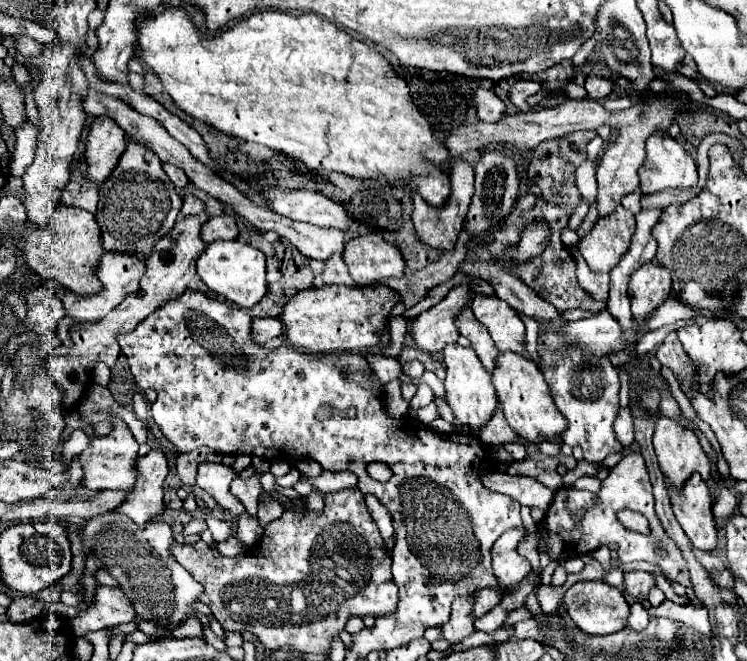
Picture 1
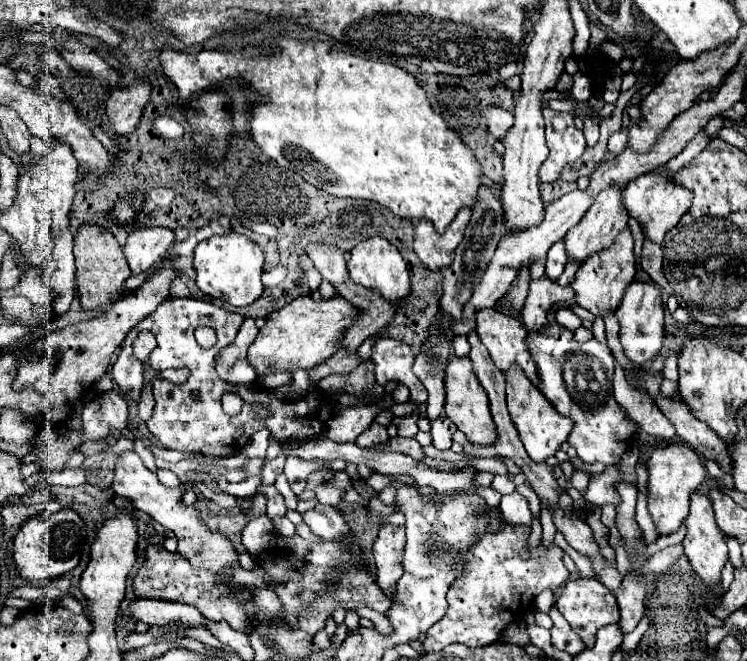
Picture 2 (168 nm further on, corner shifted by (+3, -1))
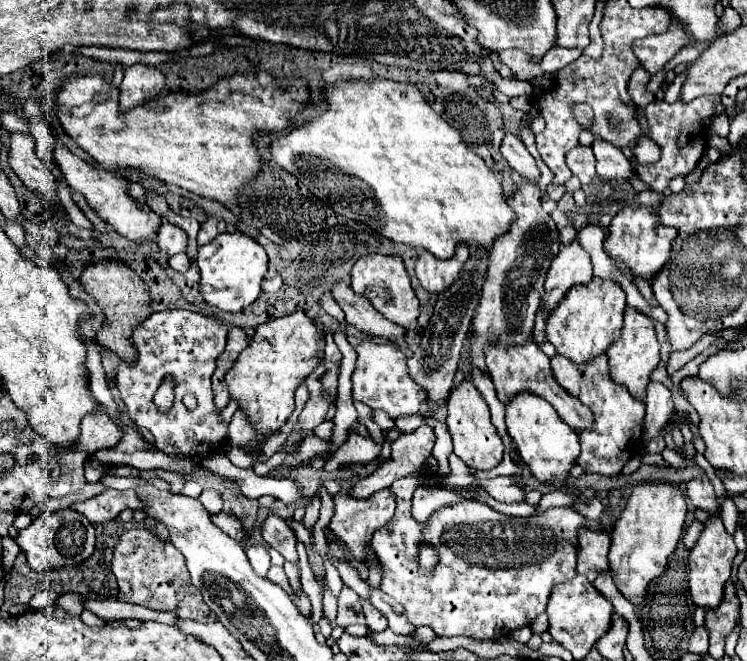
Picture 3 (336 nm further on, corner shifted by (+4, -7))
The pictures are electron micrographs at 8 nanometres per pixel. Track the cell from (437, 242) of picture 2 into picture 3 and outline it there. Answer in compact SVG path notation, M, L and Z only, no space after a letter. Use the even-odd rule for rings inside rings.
M458 245L456 255L452 259L436 259L428 251L424 251L416 261L416 275L420 279L420 285L434 295L444 293L462 273L464 263L468 261L470 253L466 245Z

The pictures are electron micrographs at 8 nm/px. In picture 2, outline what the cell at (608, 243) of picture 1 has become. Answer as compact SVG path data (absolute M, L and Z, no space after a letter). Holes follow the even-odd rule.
M629 227L623 229L623 233L619 233L613 241L613 245L601 253L591 255L581 267L576 263L566 265L562 275L555 281L564 287L571 283L571 287L577 293L577 305L581 305L583 309L591 311L593 315L603 315L605 311L615 311L625 287L633 281L635 277L635 257L633 257L633 237ZM579 268L579 271L577 269ZM577 271L577 273L576 273ZM575 275L575 279L574 278Z

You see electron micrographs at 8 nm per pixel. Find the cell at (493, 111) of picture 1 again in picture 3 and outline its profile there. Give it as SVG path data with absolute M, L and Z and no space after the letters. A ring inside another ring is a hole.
M506 133L502 147L500 147L504 159L508 161L508 165L526 181L526 183L540 183L540 169L536 165L536 159L528 153L528 149L524 147L524 143L518 139L518 135Z

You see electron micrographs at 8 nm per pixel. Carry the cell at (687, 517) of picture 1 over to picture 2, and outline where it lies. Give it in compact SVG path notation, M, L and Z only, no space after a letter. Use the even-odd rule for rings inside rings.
M699 491L691 493L691 511L685 519L685 527L687 527L687 535L683 539L683 549L685 549L685 555L689 557L691 567L701 577L703 585L717 585L721 579L721 569L729 559L727 545L725 545L723 533L719 533L719 527L715 525L715 519L711 513L711 501Z

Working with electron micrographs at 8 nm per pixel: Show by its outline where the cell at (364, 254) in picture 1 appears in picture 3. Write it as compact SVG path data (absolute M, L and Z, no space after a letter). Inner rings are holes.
M364 255L352 267L352 289L356 295L366 297L376 311L380 311L388 321L404 327L406 331L416 329L416 319L420 313L420 303L410 285L410 277L404 269L404 263L396 255ZM380 289L386 293L380 295Z

